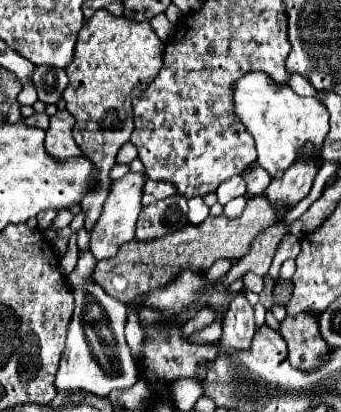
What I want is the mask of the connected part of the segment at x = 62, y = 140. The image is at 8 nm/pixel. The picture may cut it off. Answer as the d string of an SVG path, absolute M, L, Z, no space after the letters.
M66 109L50 117L50 127L46 129L46 151L60 161L74 155L82 155L82 151L72 139L72 125L74 117Z

